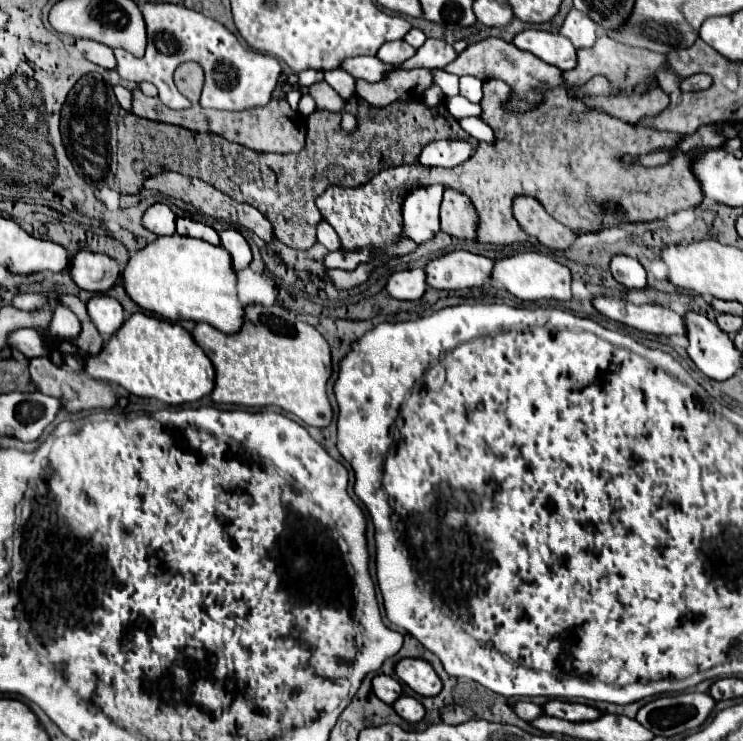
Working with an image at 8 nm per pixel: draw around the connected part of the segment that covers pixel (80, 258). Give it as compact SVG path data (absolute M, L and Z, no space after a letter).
M77 250L69 256L71 280L89 292L107 292L119 280L119 264L107 254Z

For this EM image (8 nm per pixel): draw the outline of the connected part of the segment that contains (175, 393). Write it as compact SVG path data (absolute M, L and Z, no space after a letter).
M131 314L123 326L103 344L95 356L85 356L83 372L91 378L115 382L127 392L143 398L157 398L165 404L195 402L215 386L215 370L191 334L179 324L171 324L147 314Z

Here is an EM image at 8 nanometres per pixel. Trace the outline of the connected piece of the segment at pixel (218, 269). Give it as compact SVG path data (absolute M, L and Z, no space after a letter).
M179 234L159 236L153 242L147 242L143 248L129 254L125 270L121 270L125 292L141 308L169 320L207 322L225 334L233 334L241 328L243 304L237 300L235 278L225 248Z

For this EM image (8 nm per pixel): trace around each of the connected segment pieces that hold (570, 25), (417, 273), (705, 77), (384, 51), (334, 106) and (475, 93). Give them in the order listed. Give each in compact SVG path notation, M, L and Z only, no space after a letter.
M573 8L567 14L567 18L565 18L565 22L563 22L559 32L563 36L567 36L573 42L575 48L589 48L589 46L595 44L597 24L589 16L585 16L581 10Z
M423 268L395 272L387 282L387 290L397 300L419 300L427 290L427 274Z
M695 74L691 78L685 78L681 82L683 90L707 90L711 86L711 76L709 74Z
M399 40L399 42L385 42L379 52L375 54L383 64L389 64L389 66L399 66L403 64L405 60L409 60L411 56L415 56L415 48L409 46L405 40Z
M315 82L309 88L311 98L317 104L317 110L329 110L329 112L343 112L345 108L345 100L341 96L337 96L337 92L333 92L333 88L329 88L329 84L325 82Z
M462 76L459 80L461 86L461 96L465 96L471 102L479 102L481 100L481 82L477 78L471 76Z

